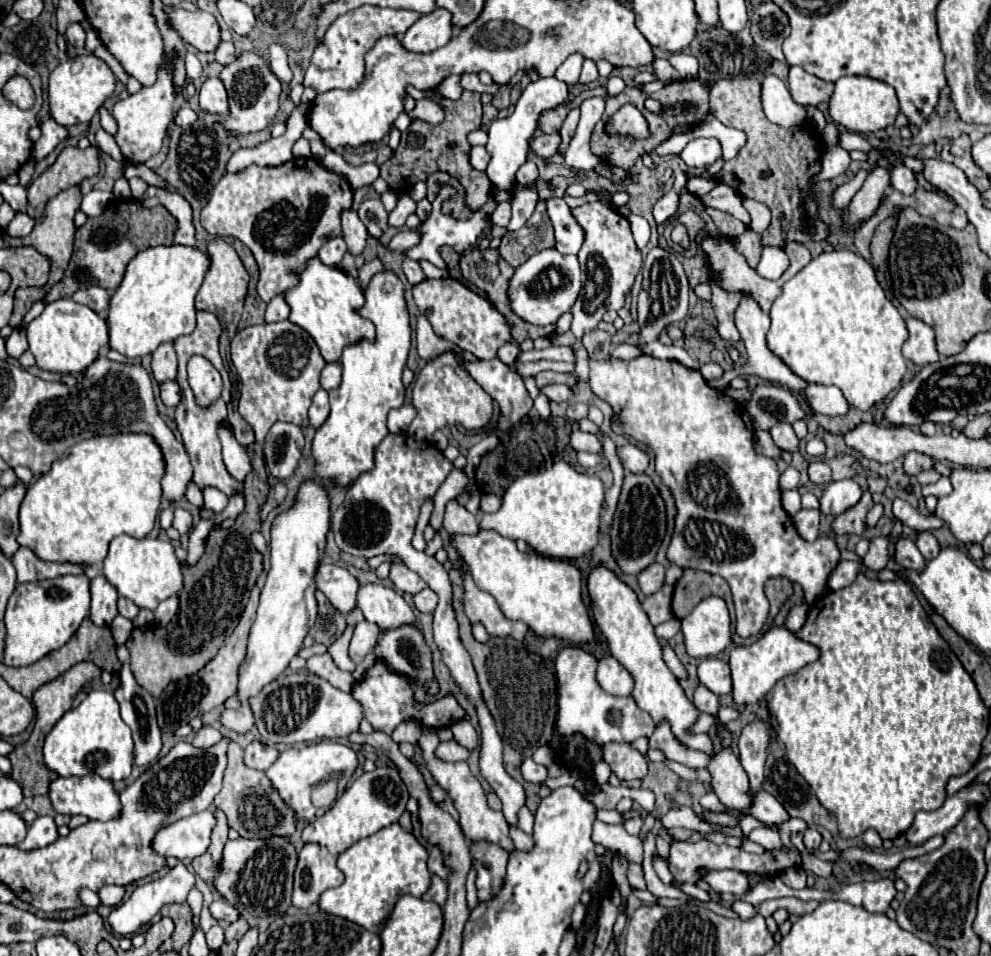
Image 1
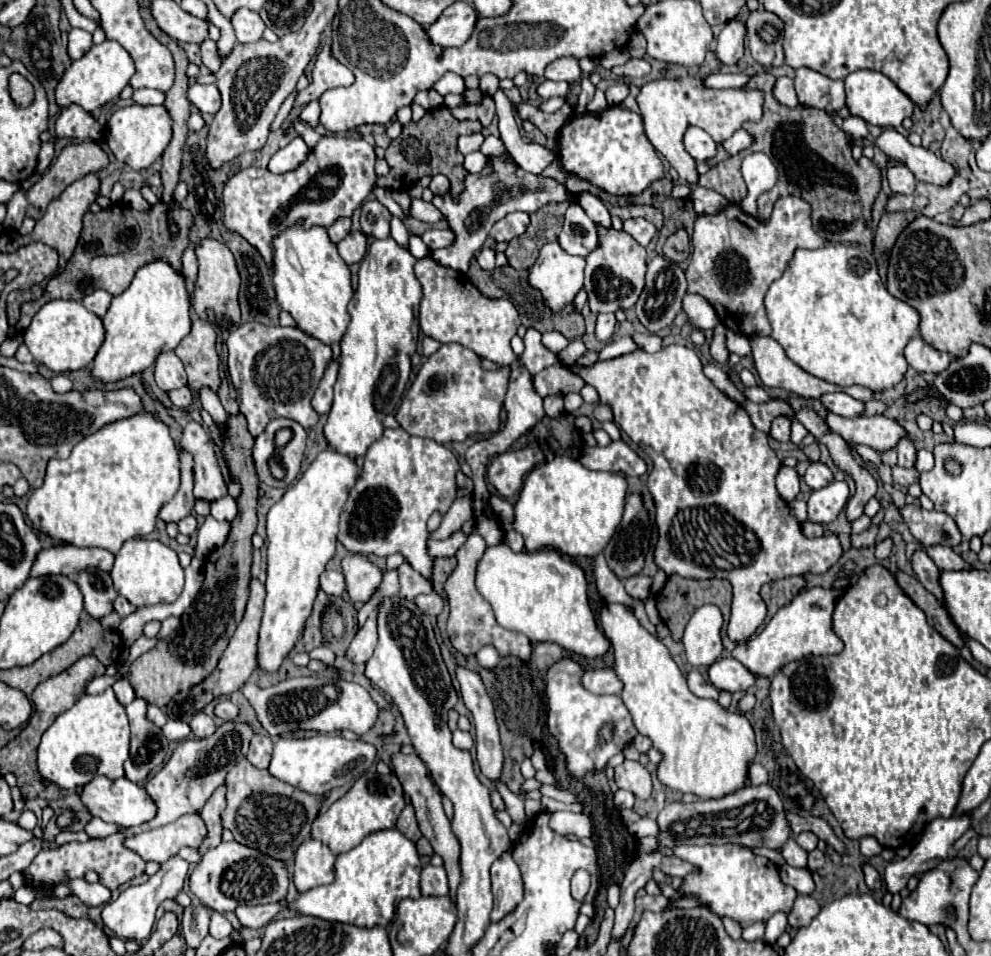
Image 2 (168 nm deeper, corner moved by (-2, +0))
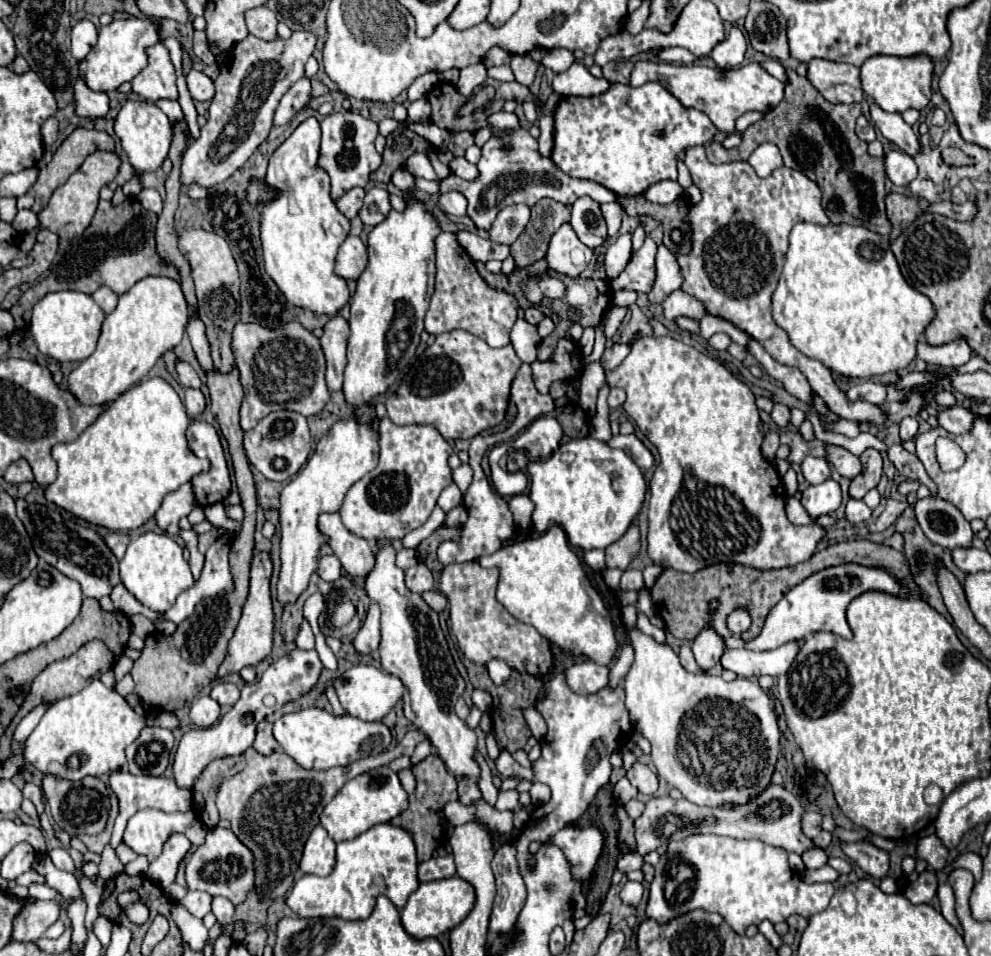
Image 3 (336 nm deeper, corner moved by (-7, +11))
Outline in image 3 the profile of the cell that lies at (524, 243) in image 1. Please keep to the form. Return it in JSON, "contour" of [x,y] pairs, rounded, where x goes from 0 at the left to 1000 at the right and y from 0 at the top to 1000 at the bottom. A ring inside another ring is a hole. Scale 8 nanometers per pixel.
{"contour":[[[545,209],[537,215],[537,228],[523,251],[515,257],[521,278],[533,278],[549,270],[557,245],[575,230],[575,215],[561,213],[559,209]]]}

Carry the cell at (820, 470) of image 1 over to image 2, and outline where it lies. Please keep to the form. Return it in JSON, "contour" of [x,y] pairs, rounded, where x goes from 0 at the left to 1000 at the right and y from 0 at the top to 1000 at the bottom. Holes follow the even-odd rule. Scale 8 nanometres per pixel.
{"contour":[[[824,482],[824,484],[816,486],[816,491],[812,493],[810,501],[816,507],[816,512],[822,514],[822,512],[828,512],[828,509],[837,507],[841,503],[841,495],[839,495],[839,491],[835,486],[830,486],[830,484]]]}

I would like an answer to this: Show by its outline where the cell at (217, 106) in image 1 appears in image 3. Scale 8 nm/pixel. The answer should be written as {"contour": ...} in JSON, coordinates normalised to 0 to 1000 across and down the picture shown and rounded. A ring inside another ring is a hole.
{"contour":[[[192,73],[188,79],[188,86],[190,86],[192,100],[196,105],[214,105],[214,100],[218,98],[214,82],[210,82],[208,77],[204,77],[200,73]]]}

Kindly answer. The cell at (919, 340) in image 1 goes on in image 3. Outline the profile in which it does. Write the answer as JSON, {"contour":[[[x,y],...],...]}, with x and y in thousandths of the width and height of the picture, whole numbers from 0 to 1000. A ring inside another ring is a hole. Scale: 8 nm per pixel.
{"contour":[[[971,354],[951,362],[940,362],[934,356],[926,358],[926,374],[930,374],[936,381],[945,381],[953,385],[969,385],[979,377],[979,372],[981,372],[981,366]]]}

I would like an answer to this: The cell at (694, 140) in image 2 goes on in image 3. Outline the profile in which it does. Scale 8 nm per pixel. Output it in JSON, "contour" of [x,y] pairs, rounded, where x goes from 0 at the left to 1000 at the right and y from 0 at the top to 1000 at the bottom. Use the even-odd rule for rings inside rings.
{"contour":[[[654,86],[646,92],[618,88],[609,98],[585,103],[567,103],[559,119],[559,172],[577,186],[599,188],[624,205],[648,203],[654,195],[666,188],[683,188],[682,161],[696,153],[710,153],[720,146],[723,132],[710,117],[700,113],[690,113],[676,96],[672,96],[664,86]]]}

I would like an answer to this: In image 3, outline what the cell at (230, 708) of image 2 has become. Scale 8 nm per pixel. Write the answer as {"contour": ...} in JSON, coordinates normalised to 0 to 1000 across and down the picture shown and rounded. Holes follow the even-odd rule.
{"contour":[[[220,713],[214,724],[212,724],[212,730],[216,730],[220,736],[238,736],[240,730],[242,730],[242,722],[236,718],[236,715],[230,715],[230,713]]]}

